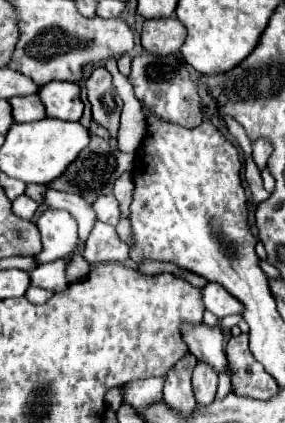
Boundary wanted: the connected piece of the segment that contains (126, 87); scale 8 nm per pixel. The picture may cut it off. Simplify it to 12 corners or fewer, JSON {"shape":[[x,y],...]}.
{"shape":[[113,57],[105,67],[125,103],[121,113],[119,149],[141,147],[147,121],[127,77]]}

